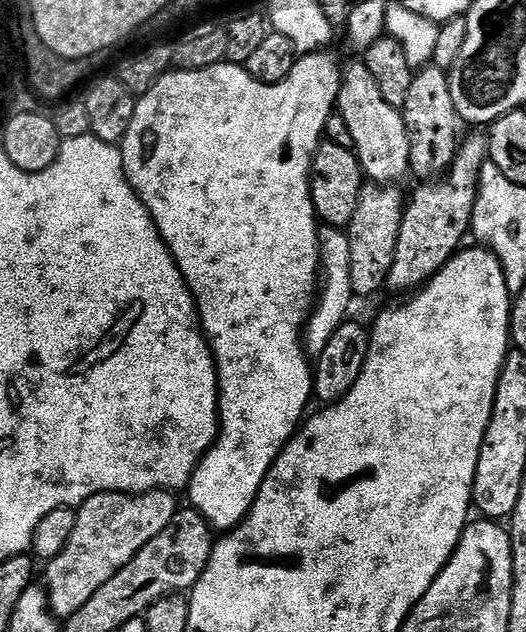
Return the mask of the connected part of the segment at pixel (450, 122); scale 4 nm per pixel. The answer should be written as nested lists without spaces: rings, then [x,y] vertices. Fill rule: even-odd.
[[[434,66],[418,69],[401,111],[409,134],[410,175],[420,176],[418,179],[423,182],[442,177],[454,162],[461,143],[461,121],[457,106],[453,106],[450,75],[444,69]]]

